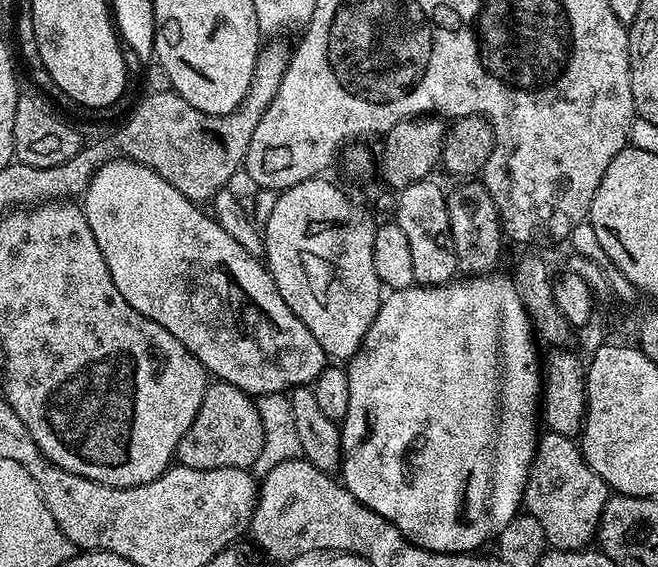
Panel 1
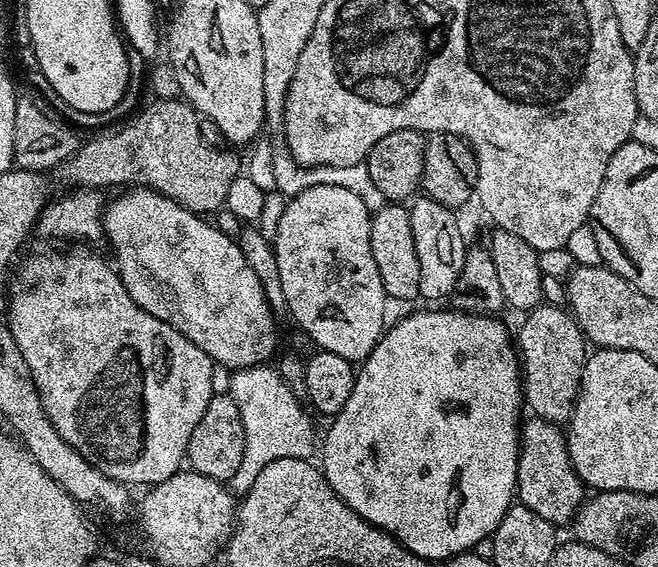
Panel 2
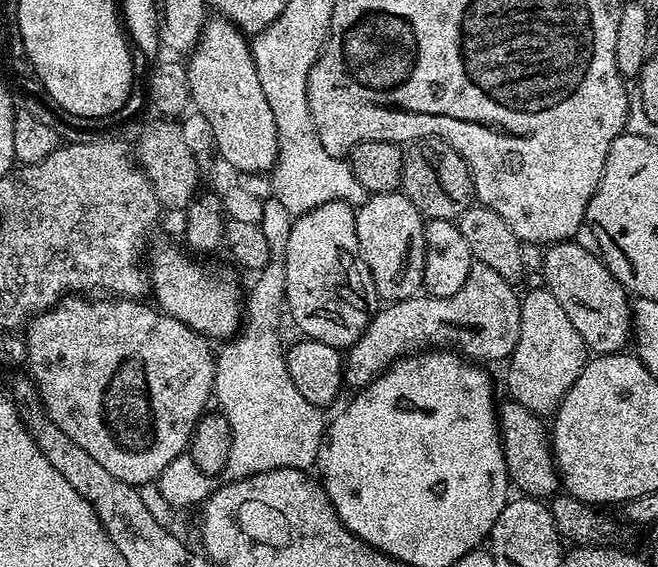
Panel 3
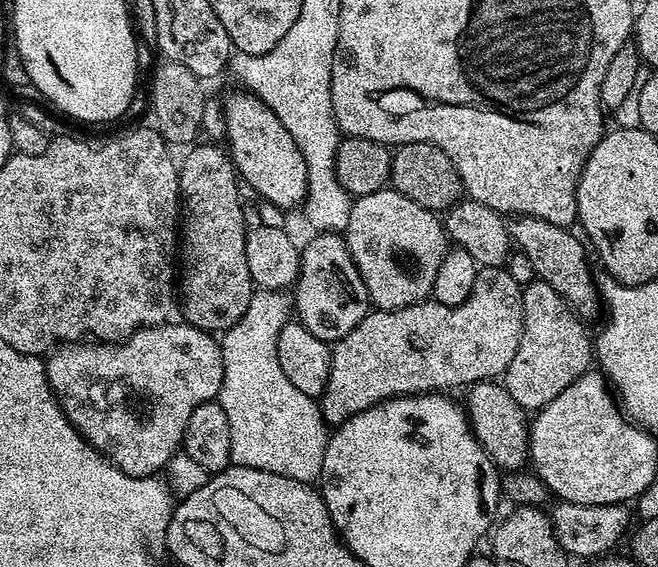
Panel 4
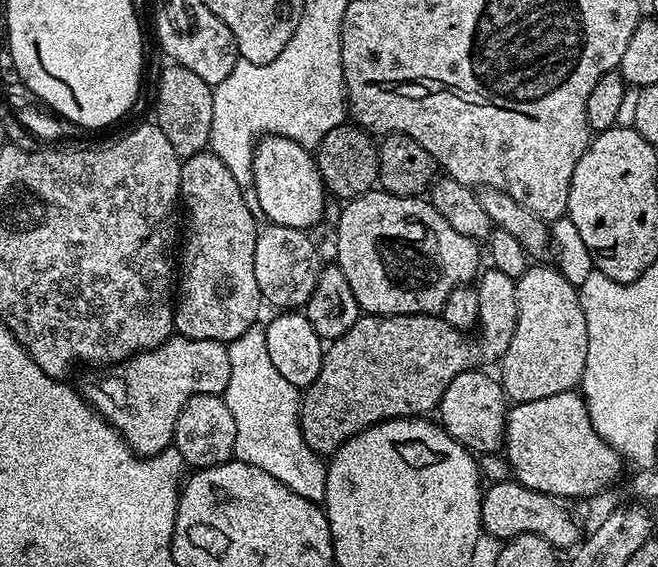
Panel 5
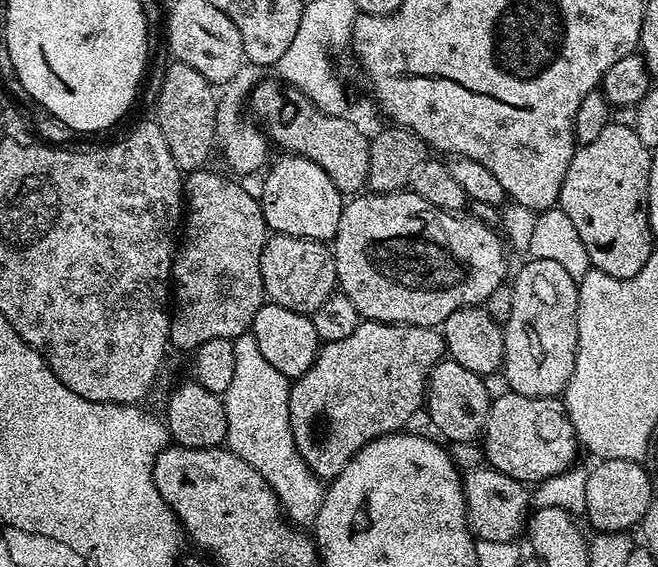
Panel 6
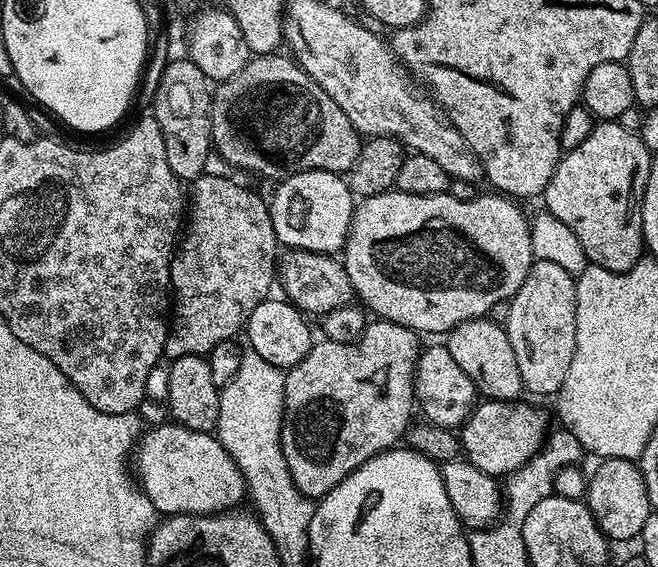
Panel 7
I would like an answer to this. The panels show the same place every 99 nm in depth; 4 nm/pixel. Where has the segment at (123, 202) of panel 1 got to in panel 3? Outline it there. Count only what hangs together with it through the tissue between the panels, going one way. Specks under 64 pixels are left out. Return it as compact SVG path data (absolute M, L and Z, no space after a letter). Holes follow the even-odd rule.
M160 248L153 254L152 264L150 260L147 265L151 299L165 316L173 316L209 341L227 341L242 327L242 317L246 312L242 288L240 292L240 284L230 269L199 264L191 260L196 258L181 248Z

